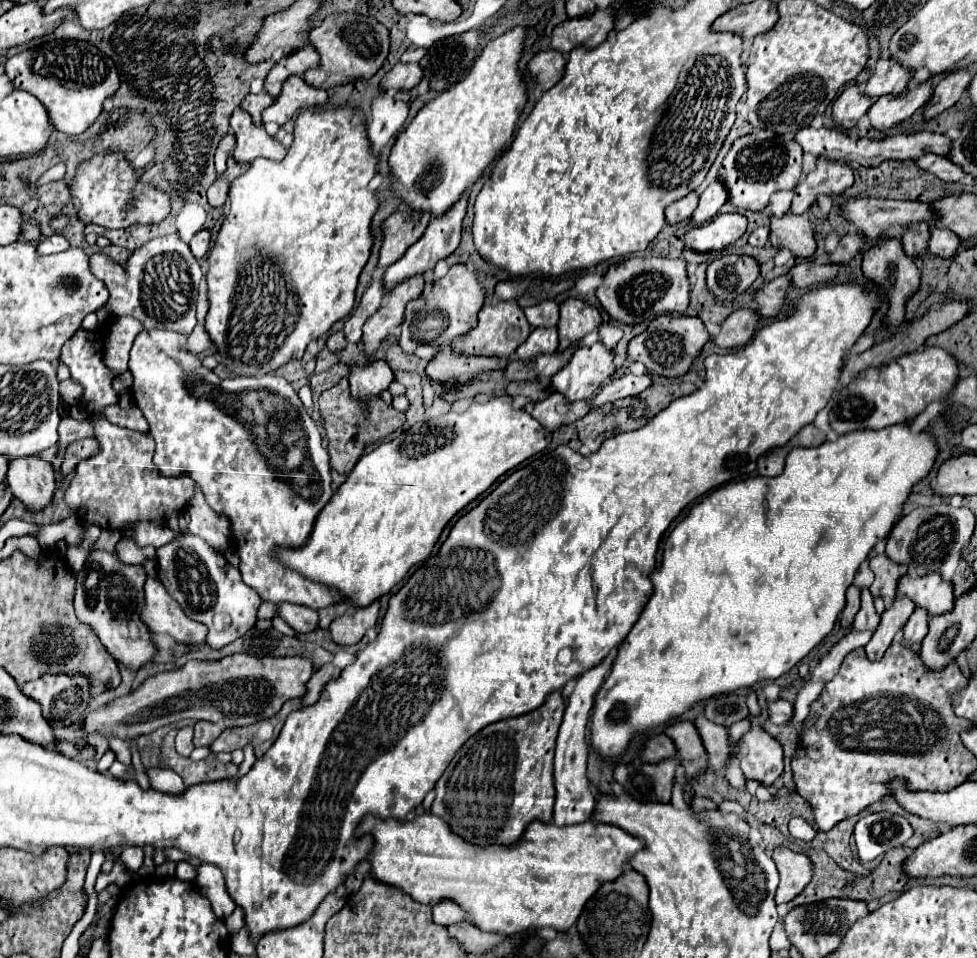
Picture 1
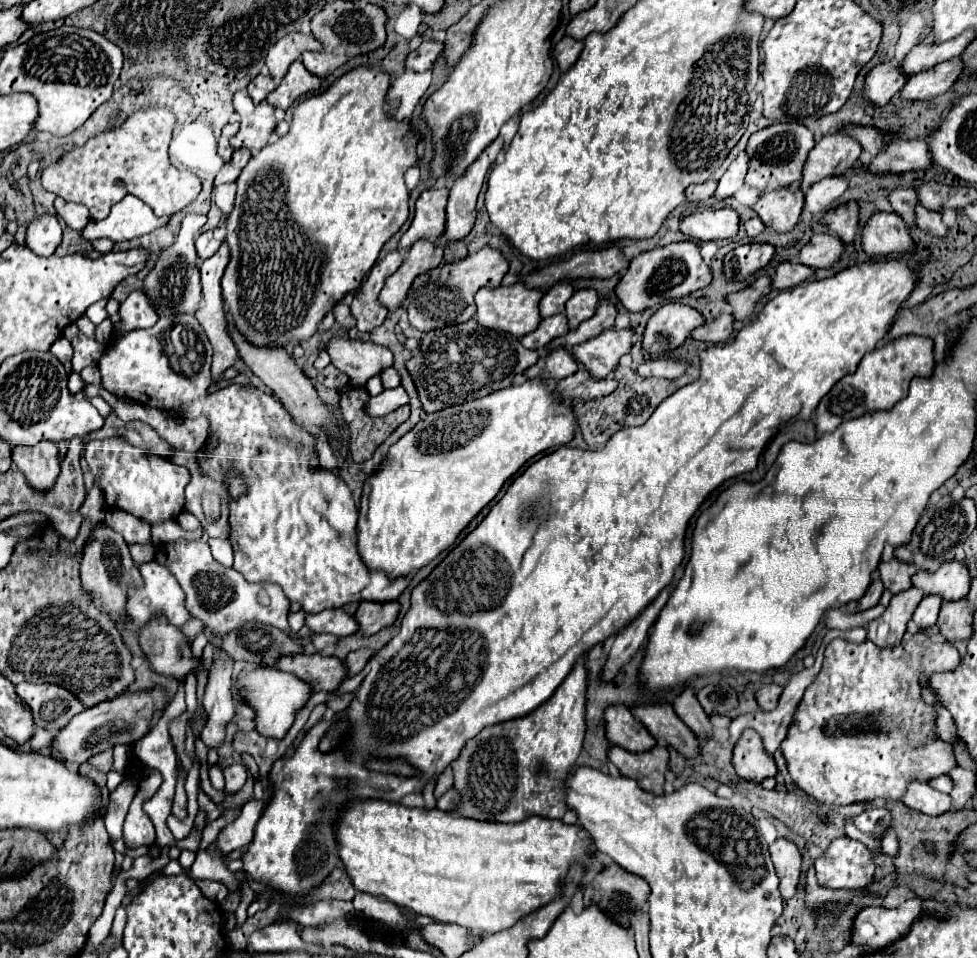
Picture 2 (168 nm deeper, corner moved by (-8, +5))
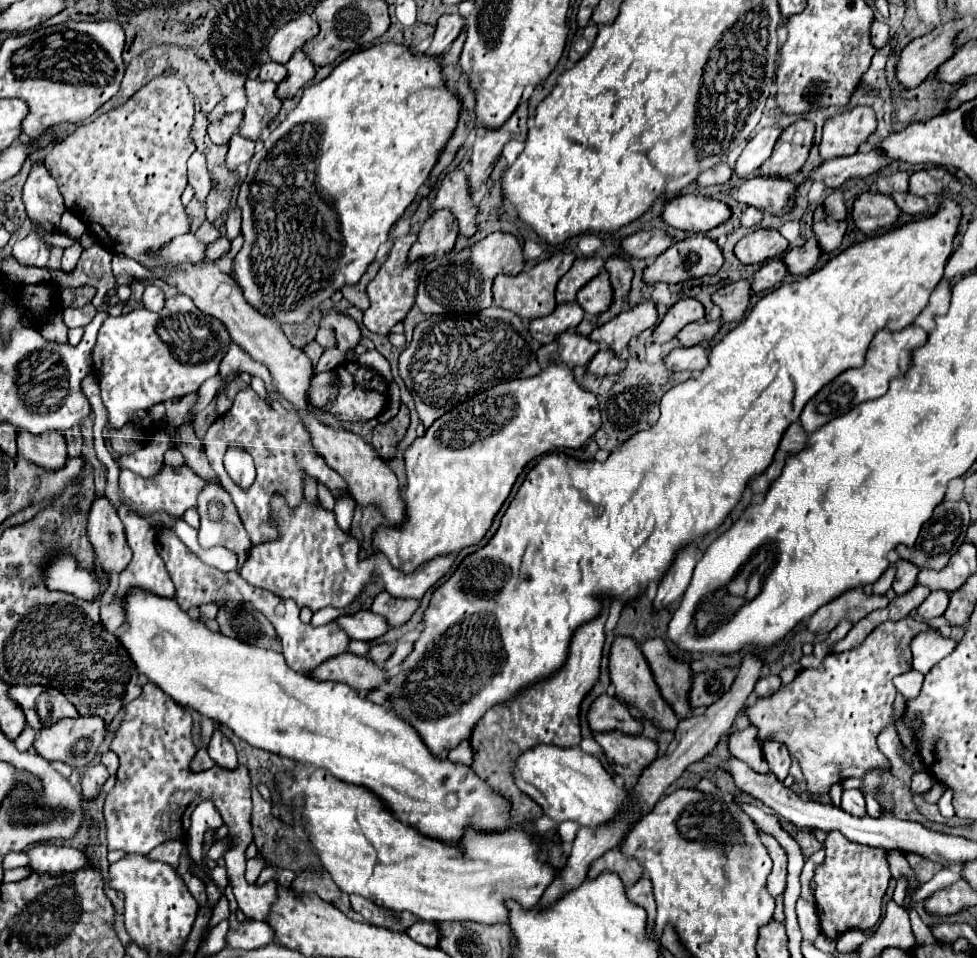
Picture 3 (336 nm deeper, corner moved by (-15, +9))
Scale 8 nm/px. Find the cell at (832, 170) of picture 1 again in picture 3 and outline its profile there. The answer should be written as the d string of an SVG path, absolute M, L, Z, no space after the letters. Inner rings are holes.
M854 106L836 112L824 122L820 154L824 160L856 154L858 146L876 130L876 114L870 106Z

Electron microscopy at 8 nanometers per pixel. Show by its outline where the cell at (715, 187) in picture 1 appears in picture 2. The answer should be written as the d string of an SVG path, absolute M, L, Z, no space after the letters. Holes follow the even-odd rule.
M741 152L731 166L727 168L727 172L721 176L717 190L715 190L715 198L717 200L725 200L729 196L733 196L741 186L743 186L743 178L747 174L747 154Z

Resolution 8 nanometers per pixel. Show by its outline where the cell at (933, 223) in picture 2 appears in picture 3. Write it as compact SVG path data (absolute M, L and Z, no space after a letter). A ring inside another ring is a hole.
M894 192L892 198L894 198L894 202L898 204L898 208L900 208L902 212L912 214L912 216L922 214L922 212L928 208L926 202L924 202L924 198L914 196L914 194L910 194L910 192Z

